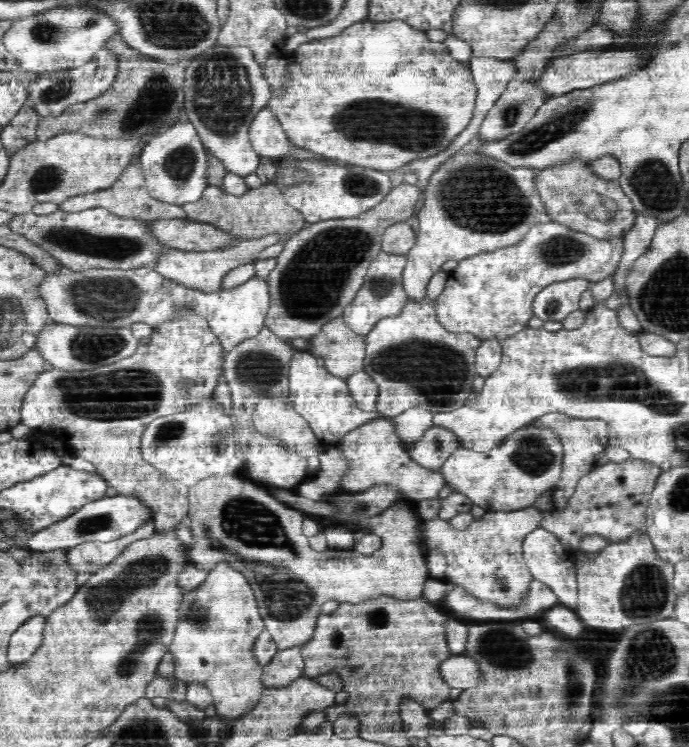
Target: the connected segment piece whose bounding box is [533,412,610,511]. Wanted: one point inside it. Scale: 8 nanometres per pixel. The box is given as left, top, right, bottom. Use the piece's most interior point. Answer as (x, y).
(582, 439)

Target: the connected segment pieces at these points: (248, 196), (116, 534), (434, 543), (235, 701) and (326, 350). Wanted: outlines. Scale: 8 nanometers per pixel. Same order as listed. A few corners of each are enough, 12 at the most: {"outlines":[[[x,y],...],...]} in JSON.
{"outlines":[[[274,182],[233,196],[209,185],[181,208],[238,241],[308,226]],[[134,493],[90,501],[21,547],[110,542],[156,518]],[[531,506],[486,513],[464,530],[423,520],[426,552],[477,600],[521,606],[533,576],[522,541]],[[228,563],[183,592],[170,646],[225,724],[266,690],[252,587]],[[342,316],[309,339],[307,351],[346,380],[363,369],[366,338]]]}

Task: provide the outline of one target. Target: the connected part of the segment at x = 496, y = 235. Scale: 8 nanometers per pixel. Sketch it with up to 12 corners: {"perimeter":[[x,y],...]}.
{"perimeter":[[459,149],[412,219],[403,287],[512,246],[547,213],[535,169]]}

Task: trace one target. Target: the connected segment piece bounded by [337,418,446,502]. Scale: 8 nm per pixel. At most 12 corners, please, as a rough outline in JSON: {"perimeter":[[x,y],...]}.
{"perimeter":[[390,418],[362,424],[337,445],[351,493],[390,486],[408,501],[446,485],[404,450]]}

